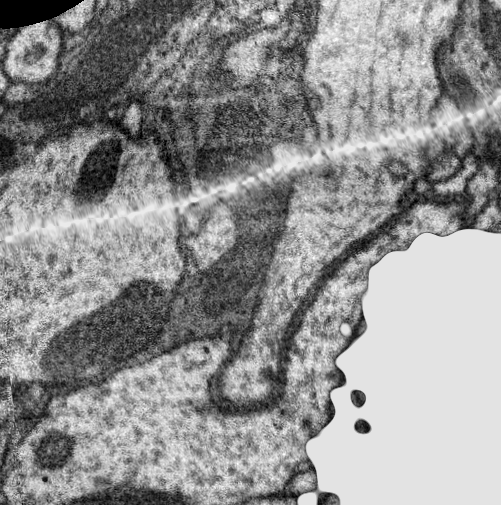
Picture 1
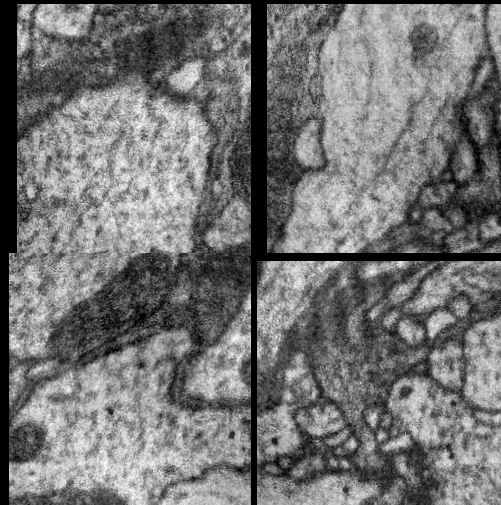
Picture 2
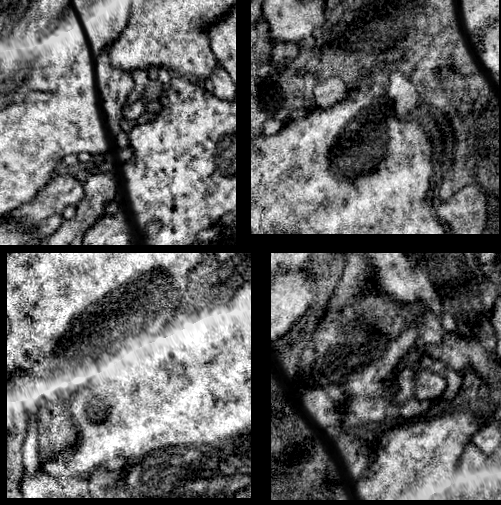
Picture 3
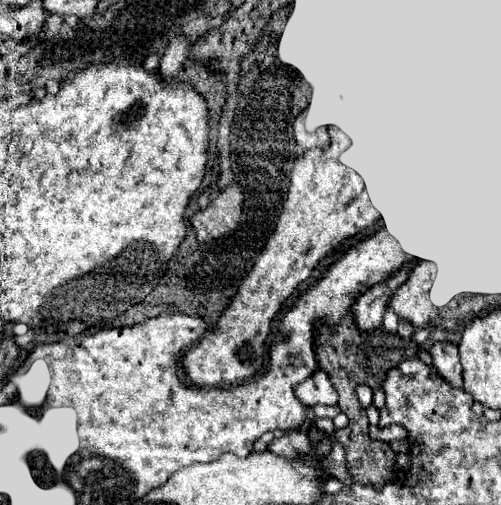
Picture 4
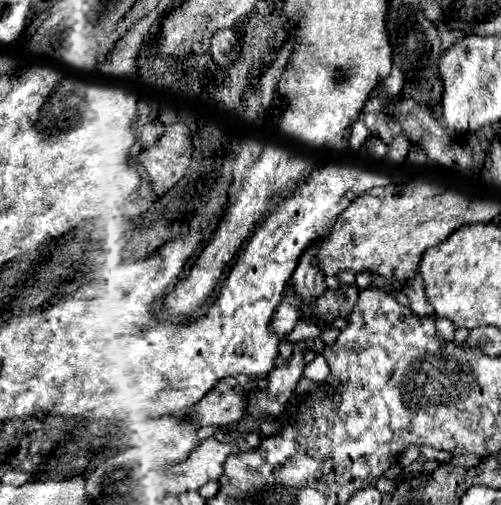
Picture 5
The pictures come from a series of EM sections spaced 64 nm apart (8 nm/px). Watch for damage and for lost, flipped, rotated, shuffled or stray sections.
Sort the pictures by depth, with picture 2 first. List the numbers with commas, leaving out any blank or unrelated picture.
2, 4, 1, 5, 3

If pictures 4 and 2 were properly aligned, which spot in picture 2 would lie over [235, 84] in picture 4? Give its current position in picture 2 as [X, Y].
[236, 112]

